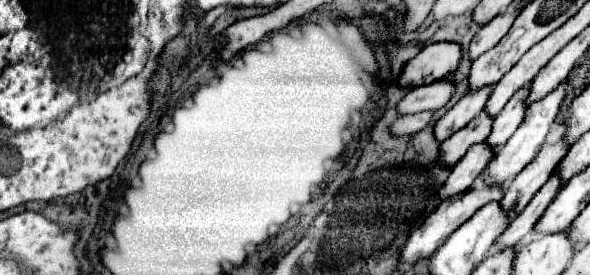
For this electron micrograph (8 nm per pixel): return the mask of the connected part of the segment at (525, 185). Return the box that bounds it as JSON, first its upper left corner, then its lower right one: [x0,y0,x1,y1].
[501,139,569,213]

